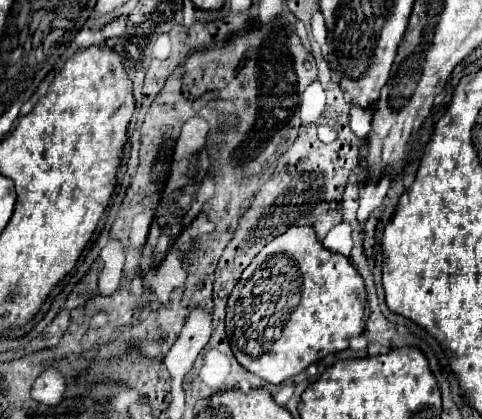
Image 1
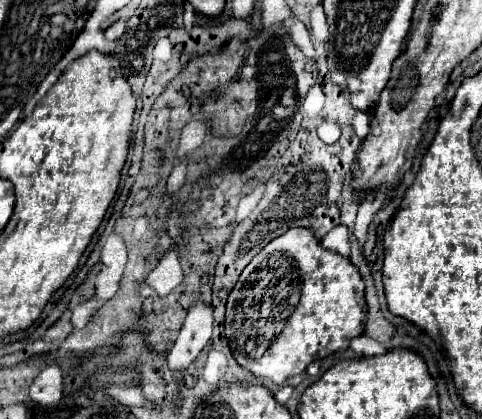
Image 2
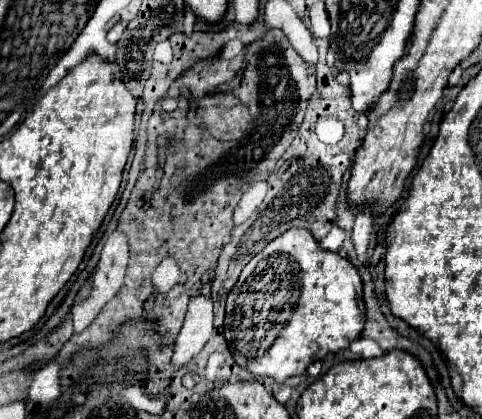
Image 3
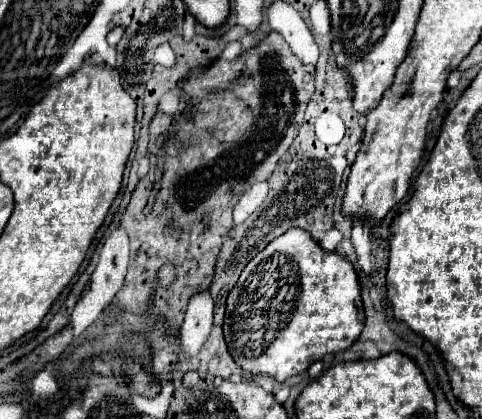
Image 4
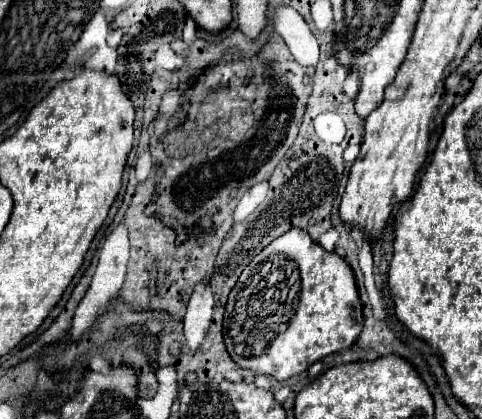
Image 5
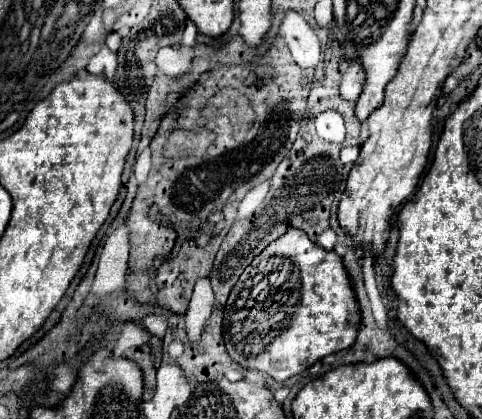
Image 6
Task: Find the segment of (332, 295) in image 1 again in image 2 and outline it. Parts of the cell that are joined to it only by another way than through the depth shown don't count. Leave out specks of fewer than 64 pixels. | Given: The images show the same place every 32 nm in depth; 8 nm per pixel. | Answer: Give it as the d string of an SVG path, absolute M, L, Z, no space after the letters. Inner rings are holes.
M290 228L260 250L240 274L228 296L224 332L240 366L258 378L282 384L286 378L304 372L314 360L346 350L350 340L364 332L364 308L364 280L356 266L348 258L326 250L310 228Z

